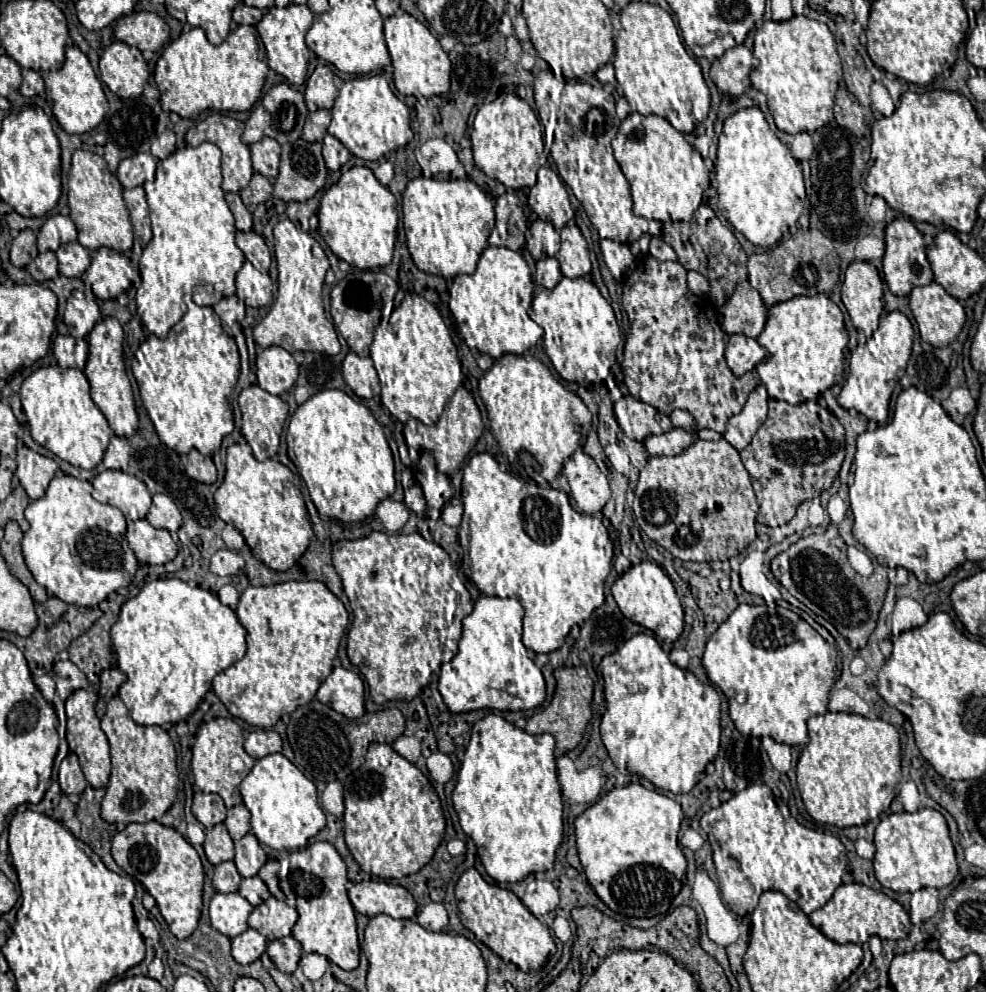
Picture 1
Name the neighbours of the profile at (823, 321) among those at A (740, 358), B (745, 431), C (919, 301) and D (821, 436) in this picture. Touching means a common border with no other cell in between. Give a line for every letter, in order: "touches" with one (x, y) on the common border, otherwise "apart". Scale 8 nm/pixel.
A: touches (764, 357)
B: touches (766, 389)
C: apart
D: touches (793, 404)

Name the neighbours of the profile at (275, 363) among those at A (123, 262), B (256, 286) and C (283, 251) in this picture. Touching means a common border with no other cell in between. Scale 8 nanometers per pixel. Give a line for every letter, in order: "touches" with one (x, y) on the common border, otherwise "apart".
A: apart
B: apart
C: touches (278, 346)

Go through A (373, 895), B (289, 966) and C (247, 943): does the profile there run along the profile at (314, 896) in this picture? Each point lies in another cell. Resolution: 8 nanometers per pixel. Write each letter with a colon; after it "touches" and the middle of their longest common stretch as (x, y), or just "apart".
A: touches (349, 898)
B: touches (299, 942)
C: apart

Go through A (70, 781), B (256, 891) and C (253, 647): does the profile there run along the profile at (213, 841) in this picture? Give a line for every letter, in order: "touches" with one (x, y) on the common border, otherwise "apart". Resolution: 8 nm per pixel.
A: apart
B: apart
C: apart

